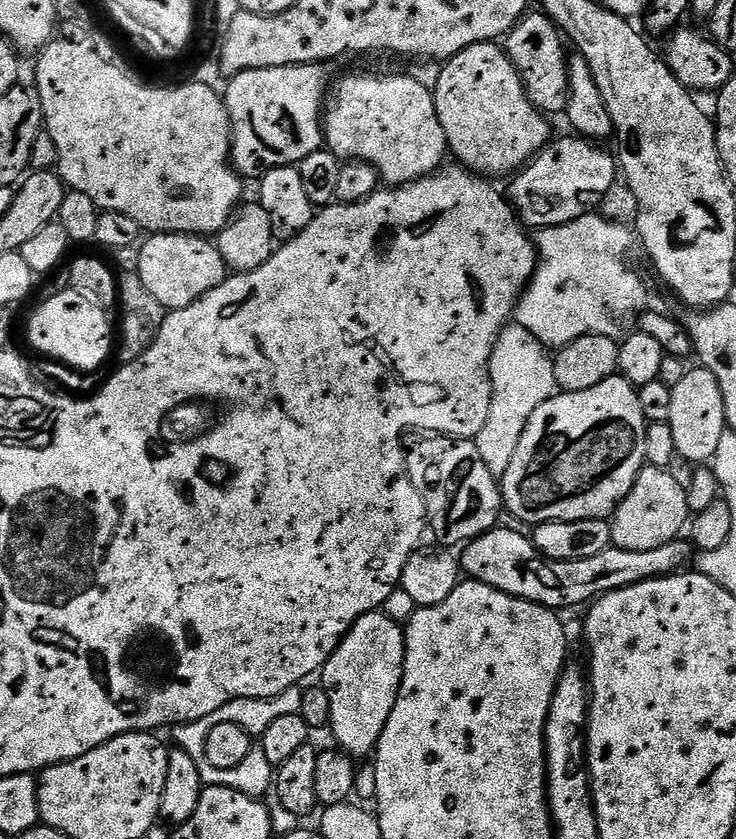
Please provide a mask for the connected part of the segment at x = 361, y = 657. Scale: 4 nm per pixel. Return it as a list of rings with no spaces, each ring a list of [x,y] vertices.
[[[383,611],[367,612],[358,618],[358,622],[354,622],[332,657],[324,663],[323,676],[322,686],[330,698],[330,733],[340,743],[337,745],[353,758],[371,757],[386,726],[386,718],[390,718],[390,710],[394,710],[394,702],[400,693],[400,683],[404,677],[404,628]]]

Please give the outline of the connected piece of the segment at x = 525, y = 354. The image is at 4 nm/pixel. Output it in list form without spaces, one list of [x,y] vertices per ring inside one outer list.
[[[515,322],[500,331],[496,345],[492,347],[488,367],[492,379],[492,405],[486,426],[482,426],[474,439],[478,454],[482,454],[482,462],[486,462],[486,470],[497,478],[503,478],[506,470],[510,470],[514,450],[518,450],[522,430],[526,430],[534,410],[538,410],[538,406],[542,406],[557,391],[552,361],[549,349],[540,344],[530,330]]]

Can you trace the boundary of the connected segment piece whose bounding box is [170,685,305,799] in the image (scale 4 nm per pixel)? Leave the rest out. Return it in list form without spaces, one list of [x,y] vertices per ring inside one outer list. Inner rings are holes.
[[[296,685],[286,690],[281,696],[276,696],[274,699],[235,699],[234,702],[228,703],[221,710],[216,710],[212,714],[208,714],[205,718],[199,719],[198,722],[192,722],[183,725],[173,725],[172,741],[175,747],[186,750],[190,758],[194,762],[199,763],[199,773],[202,774],[202,780],[207,787],[221,787],[238,790],[239,793],[244,793],[247,796],[261,799],[266,796],[266,792],[271,791],[275,779],[275,769],[266,757],[266,752],[260,748],[258,744],[253,745],[250,754],[242,760],[242,762],[232,767],[230,770],[219,770],[218,767],[211,766],[206,760],[206,738],[209,737],[211,730],[214,727],[223,723],[233,723],[236,726],[242,727],[253,738],[262,736],[267,729],[277,718],[282,718],[283,715],[300,713],[302,706],[302,698],[305,691]]]

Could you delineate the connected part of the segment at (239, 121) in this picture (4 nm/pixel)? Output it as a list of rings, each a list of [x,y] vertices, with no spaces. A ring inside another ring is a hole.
[[[295,64],[262,70],[246,70],[227,81],[228,89],[223,89],[224,105],[228,107],[228,117],[232,123],[231,163],[241,177],[255,177],[265,169],[291,164],[298,166],[302,158],[321,151],[325,147],[322,117],[326,111],[326,93],[330,88],[328,72],[324,64]]]

